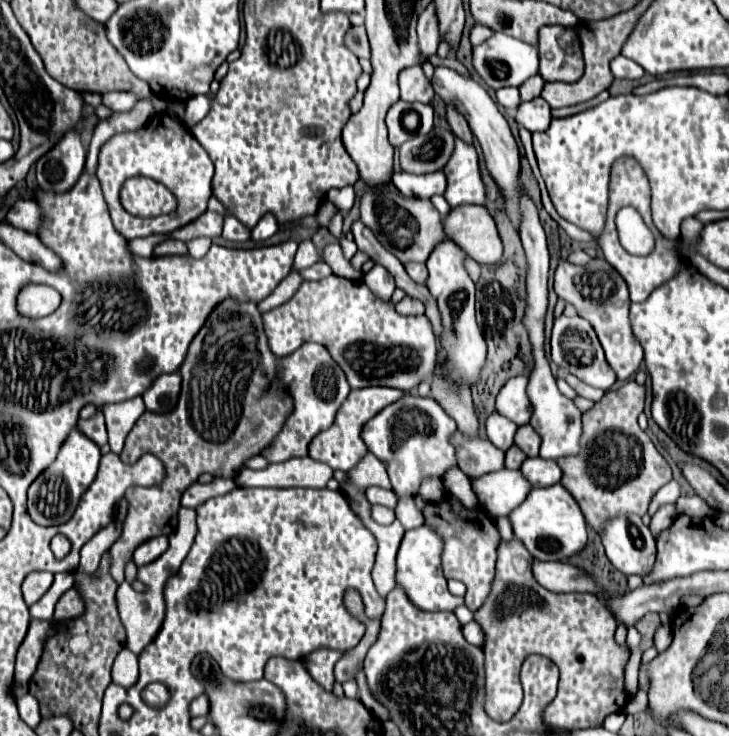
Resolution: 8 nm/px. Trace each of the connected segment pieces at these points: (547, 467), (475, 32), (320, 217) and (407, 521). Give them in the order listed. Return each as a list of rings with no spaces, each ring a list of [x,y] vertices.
[[[540,456],[536,458],[526,458],[520,466],[520,472],[522,476],[534,486],[552,486],[552,484],[558,484],[562,474],[560,474],[560,468],[554,460],[544,460]]]
[[[474,24],[474,28],[470,30],[470,44],[472,46],[478,46],[482,44],[484,40],[488,40],[494,32],[488,28],[488,26],[480,26],[480,24]]]
[[[324,200],[324,202],[320,204],[318,212],[316,212],[316,220],[318,220],[318,224],[320,224],[322,228],[328,228],[328,224],[330,224],[330,220],[334,218],[336,212],[338,212],[338,208],[336,208],[332,202]]]
[[[398,497],[394,511],[405,530],[417,528],[424,523],[424,517],[417,509],[414,497]]]

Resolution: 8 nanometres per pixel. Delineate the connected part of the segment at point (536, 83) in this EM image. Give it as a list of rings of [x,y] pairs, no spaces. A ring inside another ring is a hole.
[[[534,74],[534,76],[530,76],[526,82],[522,82],[522,84],[518,86],[520,98],[522,98],[522,100],[538,98],[538,96],[540,96],[540,88],[544,88],[544,80],[542,80],[540,74]]]

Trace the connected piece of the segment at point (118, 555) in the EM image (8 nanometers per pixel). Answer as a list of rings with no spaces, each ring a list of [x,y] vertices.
[[[224,300],[224,304],[218,304],[218,308],[214,308],[214,312],[208,316],[206,326],[192,340],[188,348],[188,356],[180,368],[182,392],[178,406],[170,414],[146,412],[134,424],[132,432],[126,438],[126,446],[120,454],[120,458],[126,464],[134,464],[144,454],[154,454],[164,464],[166,476],[156,486],[150,488],[132,486],[126,490],[126,500],[130,504],[130,510],[124,520],[122,536],[110,548],[110,556],[112,556],[110,572],[114,580],[118,580],[118,584],[124,582],[126,562],[132,560],[132,552],[140,544],[162,534],[170,536],[176,530],[178,524],[176,512],[180,506],[180,496],[192,482],[198,480],[200,474],[208,472],[212,476],[234,478],[242,468],[242,462],[264,450],[264,446],[268,446],[272,438],[280,432],[286,416],[292,412],[292,400],[278,388],[276,372],[278,372],[278,358],[272,356],[268,348],[268,340],[262,328],[262,314],[258,312],[258,306],[252,302],[238,304],[234,300]]]

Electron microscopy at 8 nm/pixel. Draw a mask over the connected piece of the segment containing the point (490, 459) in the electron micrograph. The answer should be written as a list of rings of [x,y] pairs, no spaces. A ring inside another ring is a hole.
[[[456,430],[450,436],[450,442],[456,448],[456,464],[466,476],[480,478],[504,468],[504,452],[492,446],[492,442],[484,442],[484,438],[466,436]]]

